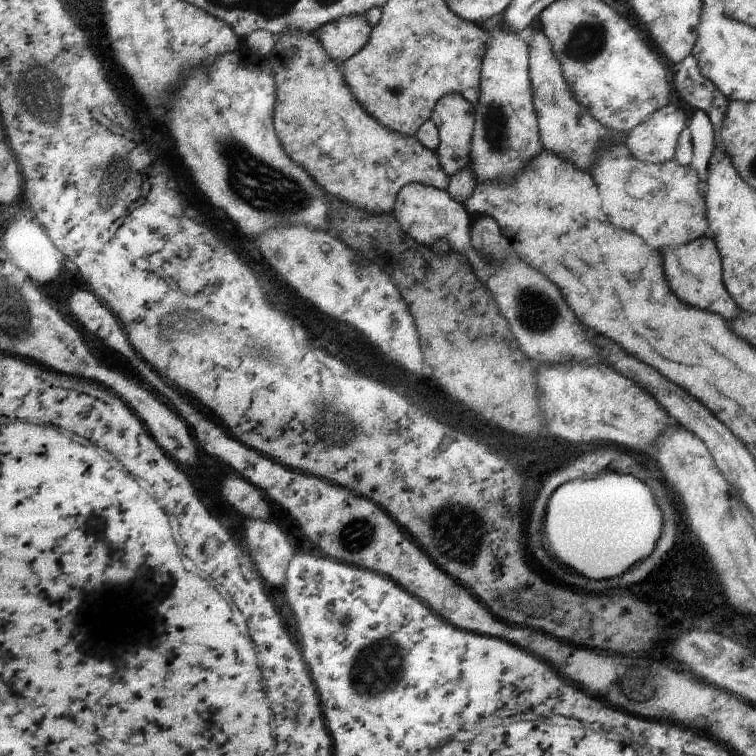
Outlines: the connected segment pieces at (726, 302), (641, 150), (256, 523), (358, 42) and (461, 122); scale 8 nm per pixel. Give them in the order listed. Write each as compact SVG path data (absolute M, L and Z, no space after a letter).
M710 235L693 240L690 244L668 248L663 252L662 258L669 289L683 303L719 314L726 320L742 311L723 285L721 256Z
M668 104L627 131L624 141L638 160L665 163L675 158L680 133L686 127L684 112Z
M247 519L245 528L250 556L256 560L262 578L270 586L282 588L294 550L280 532L280 526L276 522Z
M350 15L321 26L313 35L321 42L327 55L341 63L366 46L371 26L365 15Z
M448 93L434 105L431 121L436 125L439 132L440 144L435 150L442 170L452 177L457 172L470 165L470 141L475 121L474 107L470 101L460 93Z

